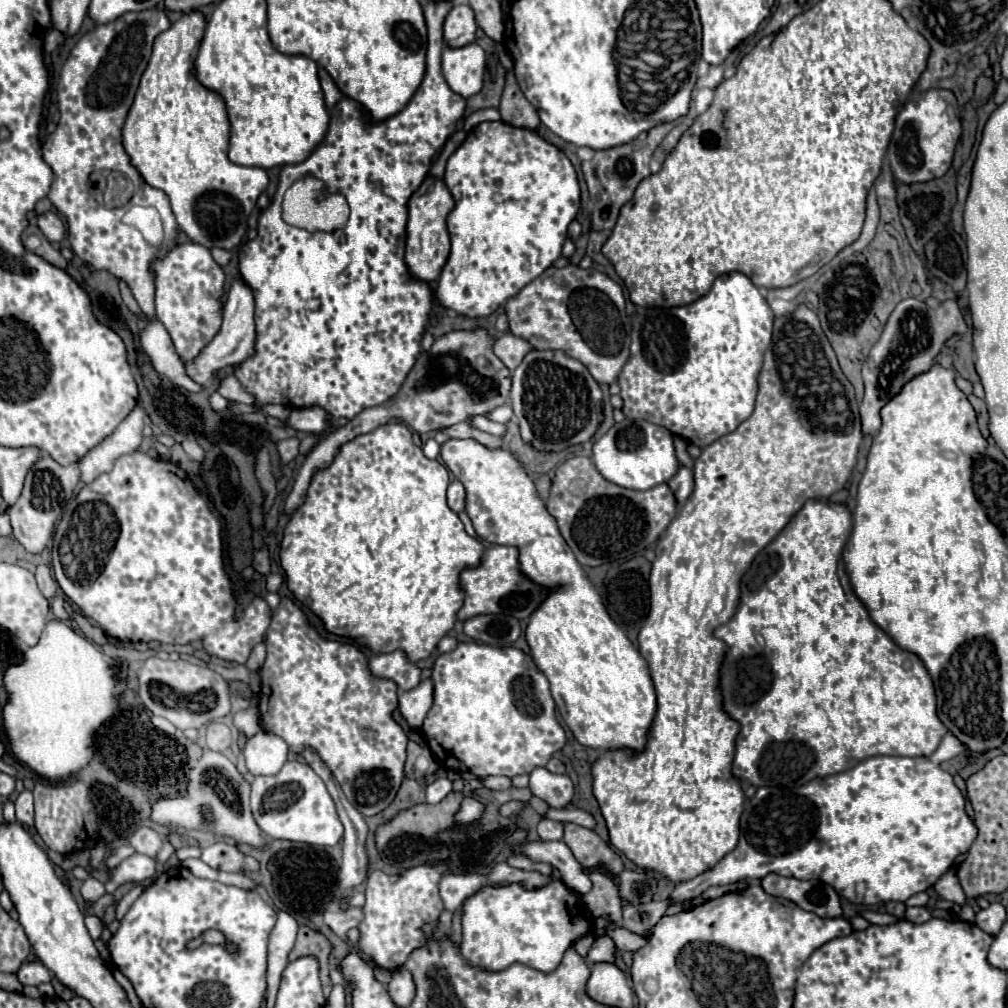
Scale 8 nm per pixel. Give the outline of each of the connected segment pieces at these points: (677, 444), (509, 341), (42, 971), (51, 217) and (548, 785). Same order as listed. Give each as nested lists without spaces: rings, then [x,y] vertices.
[[[680,437],[675,438],[674,447],[679,462],[689,468],[692,468],[694,465],[694,460],[691,459],[690,455],[687,453],[687,445]]]
[[[503,333],[499,335],[497,343],[495,343],[495,355],[499,355],[499,359],[503,359],[503,363],[515,371],[515,367],[523,361],[523,357],[533,351],[531,343],[525,341],[523,337],[517,337],[513,333]]]
[[[23,963],[23,967],[17,971],[17,977],[23,985],[39,985],[39,983],[51,983],[51,973],[43,967],[43,963]]]
[[[47,211],[47,213],[39,215],[39,229],[51,243],[63,241],[63,237],[65,237],[65,225],[59,219],[59,215],[53,213],[53,211]]]
[[[535,767],[529,773],[529,789],[533,795],[545,799],[551,807],[561,809],[573,799],[573,783],[567,775],[555,775],[545,767]]]

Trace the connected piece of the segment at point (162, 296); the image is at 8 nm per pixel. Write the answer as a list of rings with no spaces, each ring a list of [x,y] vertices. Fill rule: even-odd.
[[[181,243],[167,251],[165,257],[157,257],[151,263],[151,271],[155,273],[155,315],[165,325],[167,333],[173,339],[175,351],[183,363],[193,361],[199,353],[211,343],[211,339],[219,333],[223,321],[223,293],[225,293],[225,273],[215,263],[211,251],[207,247],[199,247],[197,243]]]

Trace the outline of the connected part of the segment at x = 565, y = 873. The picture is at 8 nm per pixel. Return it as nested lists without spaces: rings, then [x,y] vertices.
[[[565,841],[525,843],[523,853],[533,861],[551,863],[560,872],[567,887],[577,891],[580,895],[586,894],[591,889],[591,879],[587,877],[581,863],[575,859],[575,855],[571,853],[571,849],[567,847]]]

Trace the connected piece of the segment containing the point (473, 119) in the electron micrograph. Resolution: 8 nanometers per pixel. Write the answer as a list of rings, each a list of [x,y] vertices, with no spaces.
[[[484,109],[479,110],[470,116],[463,119],[463,128],[466,131],[471,131],[478,124],[485,121],[501,121],[500,113],[497,109]]]

